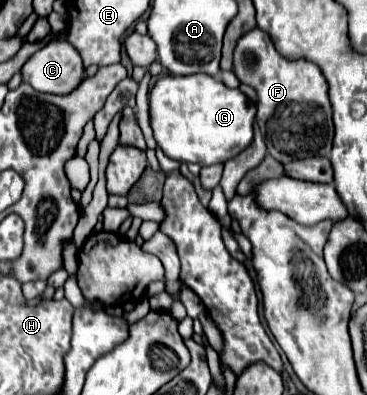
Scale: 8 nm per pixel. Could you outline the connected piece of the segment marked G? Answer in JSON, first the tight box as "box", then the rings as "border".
{"box":[149,73,257,165],"border":[[[201,73],[185,77],[165,75],[149,91],[149,117],[157,145],[169,159],[185,163],[199,163],[199,165],[213,165],[219,161],[225,163],[227,159],[241,153],[253,141],[255,111],[257,111],[255,105],[249,103],[239,89],[229,89],[221,83],[221,79]]]}

